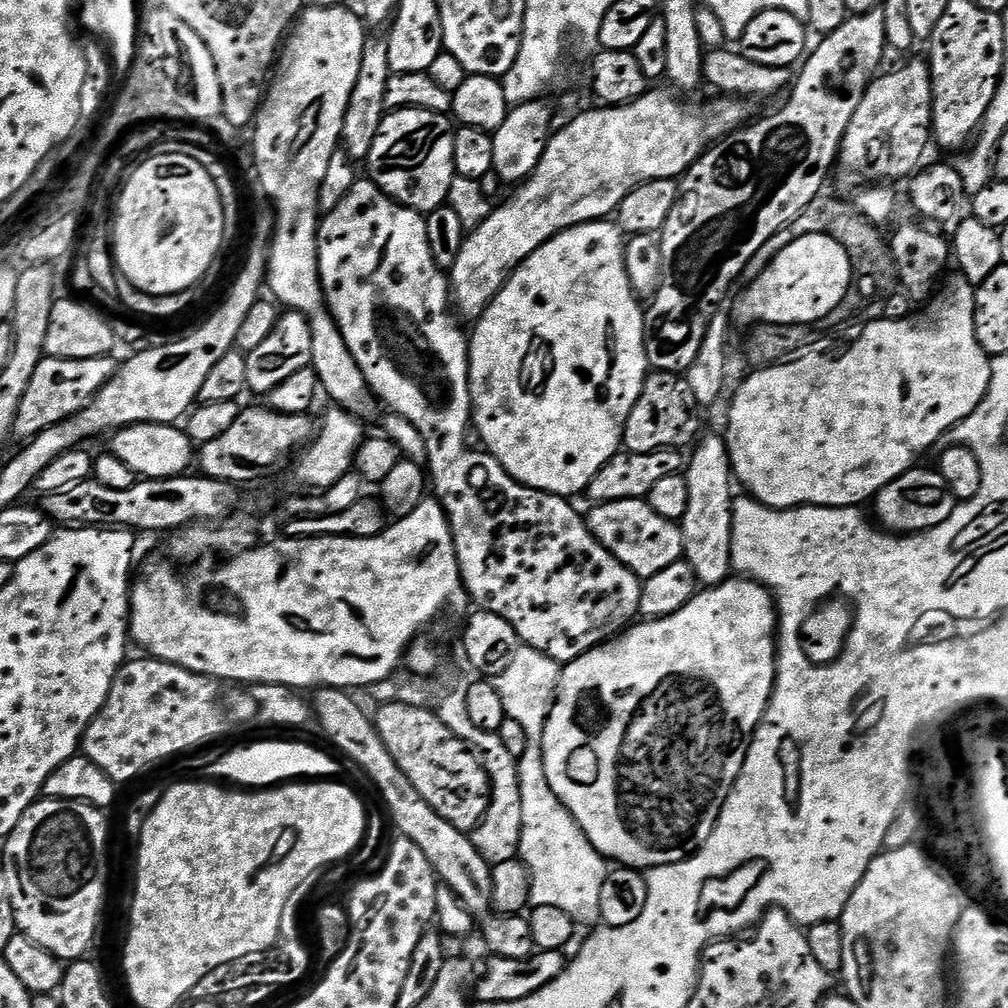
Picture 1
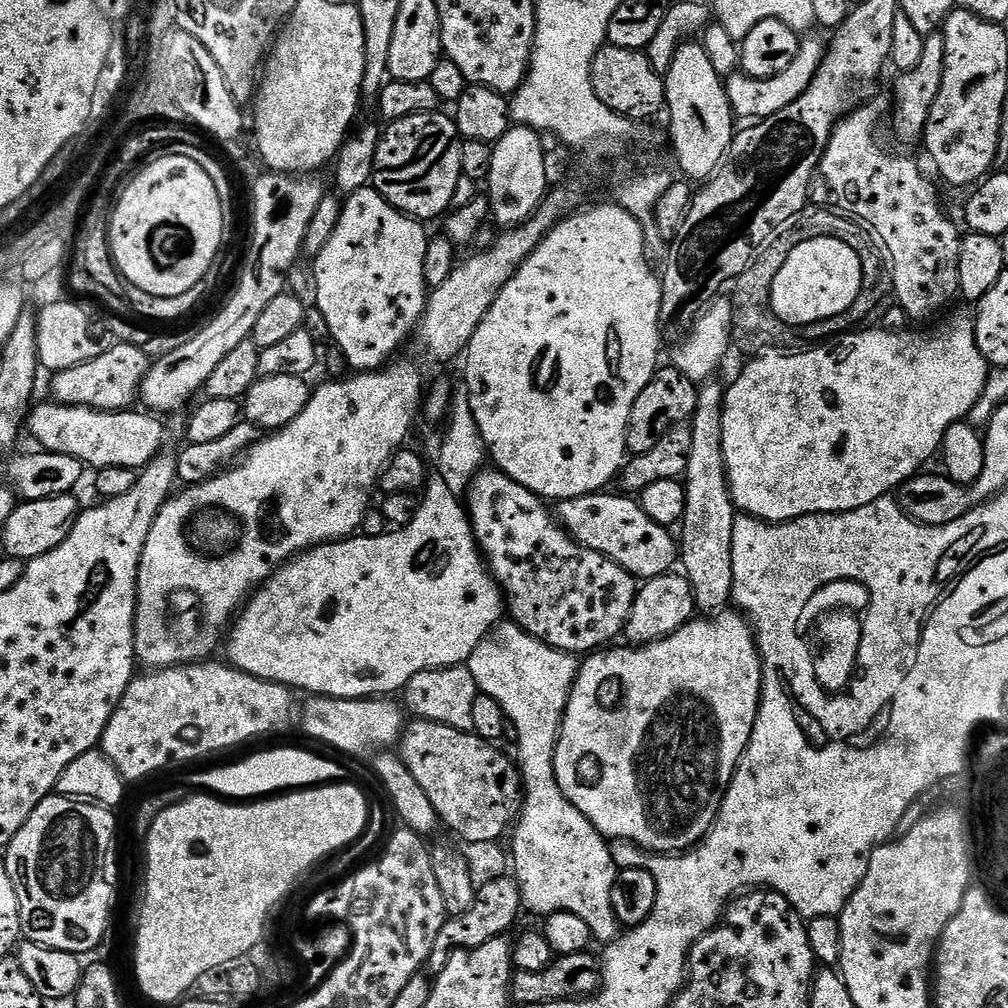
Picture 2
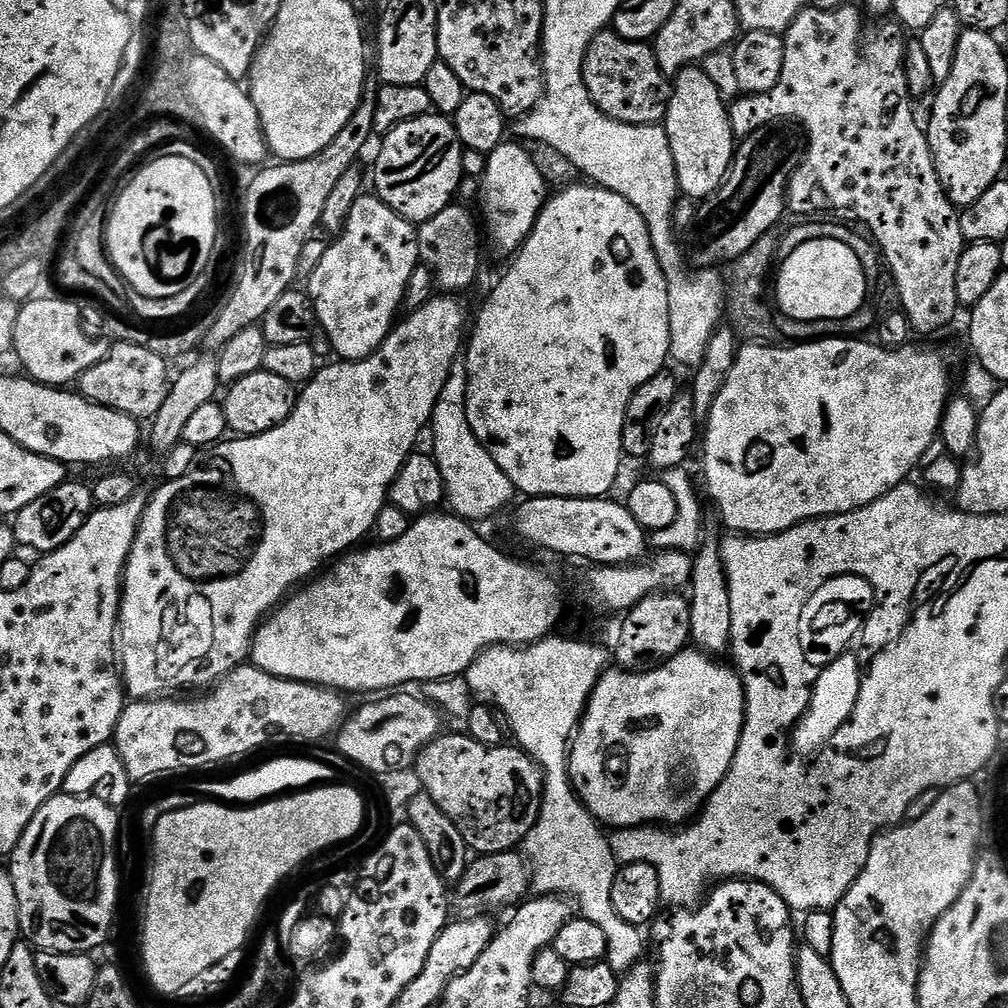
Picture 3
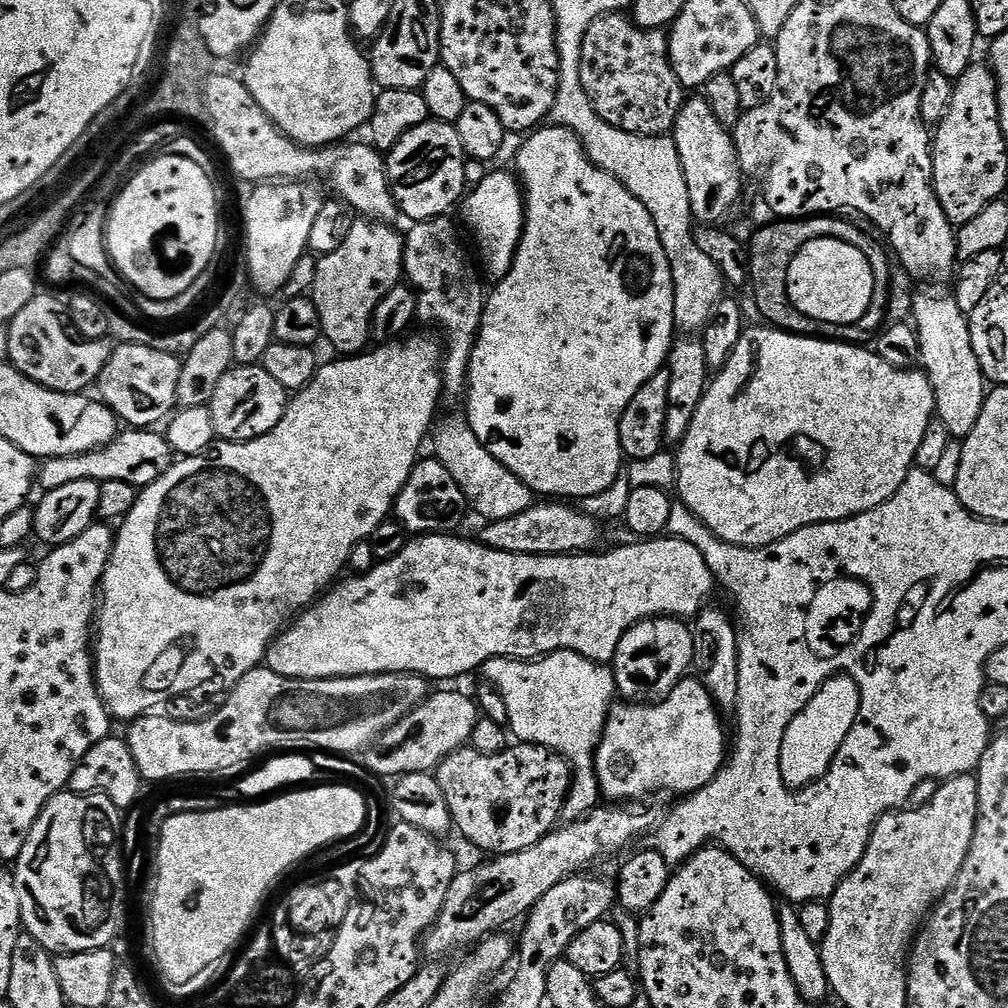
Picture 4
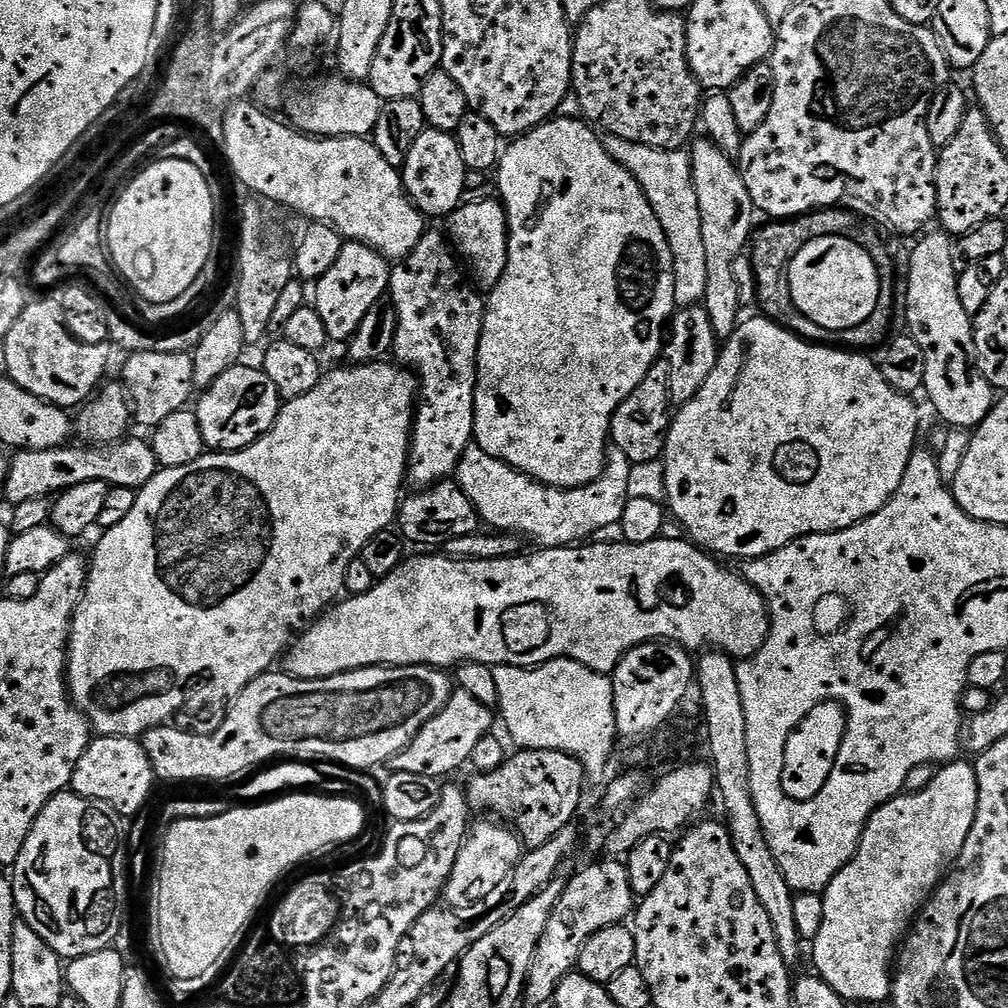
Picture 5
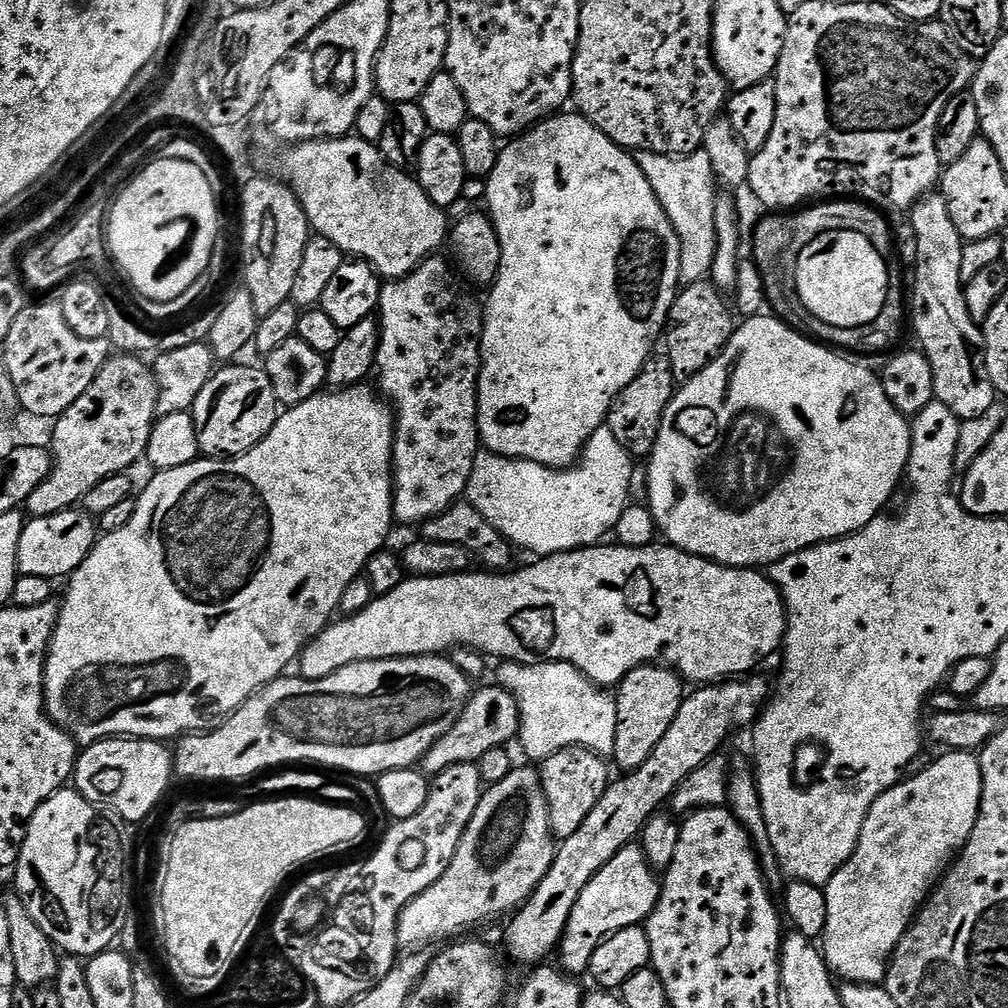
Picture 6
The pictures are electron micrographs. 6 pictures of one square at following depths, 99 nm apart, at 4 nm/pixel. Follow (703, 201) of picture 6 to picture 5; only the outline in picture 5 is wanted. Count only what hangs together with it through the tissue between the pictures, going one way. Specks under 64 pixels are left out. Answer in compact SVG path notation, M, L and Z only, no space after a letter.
M605 135L603 141L604 149L612 155L614 162L621 164L638 181L654 214L658 214L658 222L662 222L662 230L670 242L674 258L676 308L699 305L706 294L706 245L702 242L702 214L698 210L698 194L694 188L689 153L670 148L651 148L610 135Z

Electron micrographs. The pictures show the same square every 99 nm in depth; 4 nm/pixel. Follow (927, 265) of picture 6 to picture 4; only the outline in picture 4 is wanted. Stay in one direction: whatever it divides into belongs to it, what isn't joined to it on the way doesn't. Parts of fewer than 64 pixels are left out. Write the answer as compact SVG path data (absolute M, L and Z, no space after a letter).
M932 286L929 292L920 292L912 300L912 316L920 343L920 363L936 399L936 416L944 423L949 437L963 438L974 430L974 422L982 414L986 395L986 377L974 354L968 329L968 316L958 310L958 302L947 287Z

